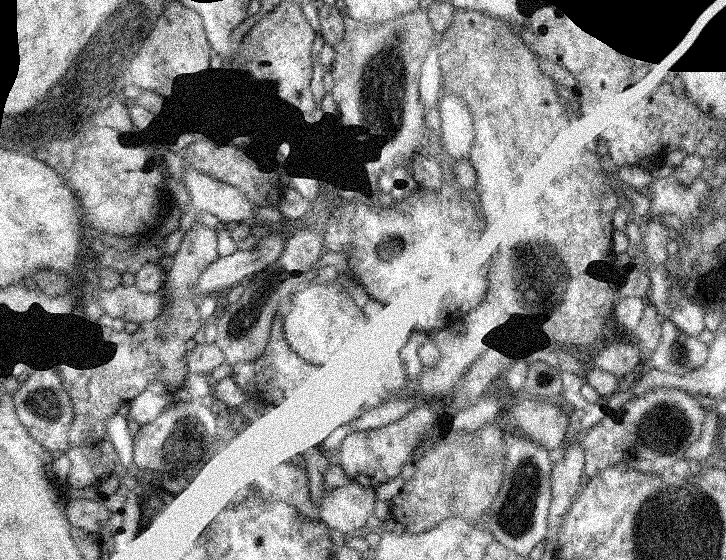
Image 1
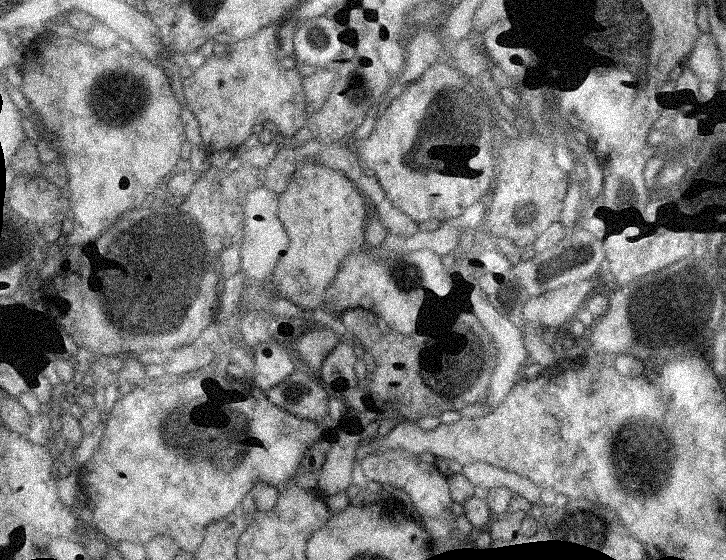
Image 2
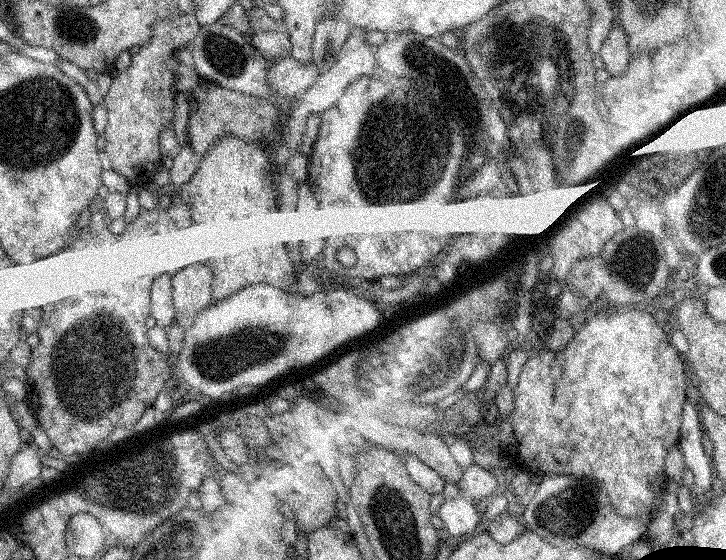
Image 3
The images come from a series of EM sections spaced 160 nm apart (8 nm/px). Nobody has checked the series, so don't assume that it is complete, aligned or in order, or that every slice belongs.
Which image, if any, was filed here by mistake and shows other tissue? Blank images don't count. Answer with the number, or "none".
none

